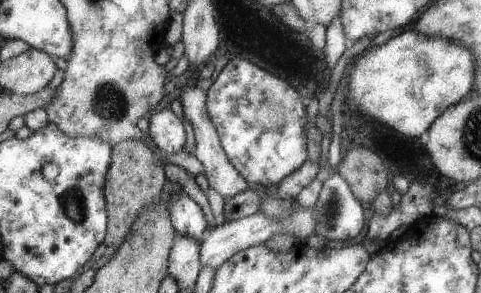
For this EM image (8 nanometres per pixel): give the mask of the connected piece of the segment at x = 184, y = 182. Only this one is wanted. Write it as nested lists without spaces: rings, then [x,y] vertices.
[[[164,161],[164,166],[168,166],[168,180],[170,182],[177,182],[182,191],[185,192],[194,202],[196,202],[202,211],[204,212],[204,217],[206,218],[207,227],[213,229],[217,227],[218,222],[215,220],[210,204],[207,199],[206,192],[203,192],[195,181],[195,178],[191,174],[188,174],[184,167],[179,167],[178,165],[172,164],[170,162]]]

